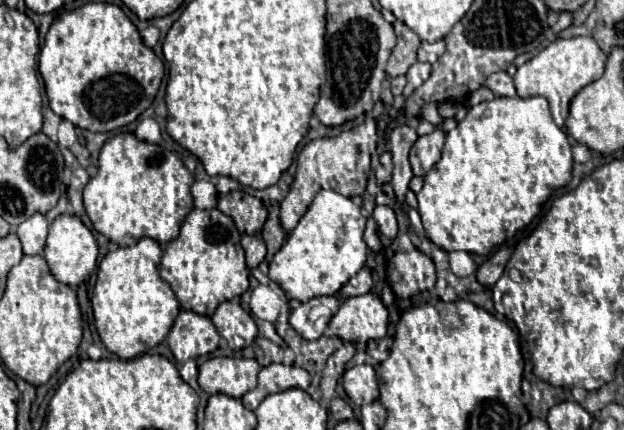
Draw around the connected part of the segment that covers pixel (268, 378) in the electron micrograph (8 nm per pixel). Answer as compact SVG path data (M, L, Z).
M269 364L269 366L261 368L257 388L251 390L251 392L247 392L241 398L241 402L243 402L245 408L255 410L265 396L281 392L281 390L289 390L289 388L307 390L309 382L311 382L311 376L303 368L285 366L285 364Z

